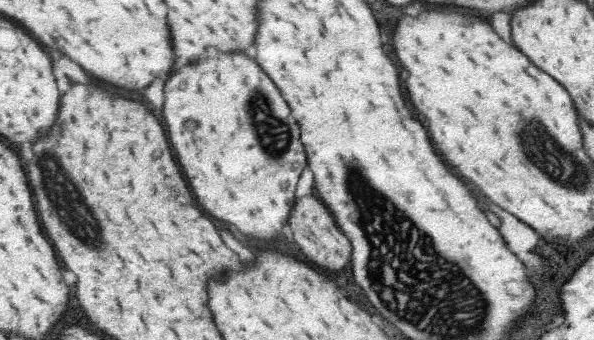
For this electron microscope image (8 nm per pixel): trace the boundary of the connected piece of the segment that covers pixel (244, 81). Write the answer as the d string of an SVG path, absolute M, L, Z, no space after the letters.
M209 49L207 63L177 65L175 75L165 83L165 97L165 121L171 141L204 209L219 221L235 225L241 235L275 245L283 237L285 223L291 217L297 201L297 183L308 161L299 123L297 119L289 119L291 109L279 87L247 55Z

